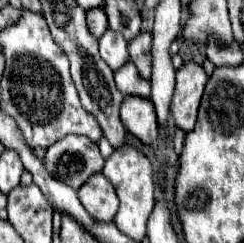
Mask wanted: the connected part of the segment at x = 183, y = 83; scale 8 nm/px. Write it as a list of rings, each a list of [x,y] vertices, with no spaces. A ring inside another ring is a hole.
[[[195,61],[183,63],[183,67],[177,71],[177,83],[175,83],[175,93],[171,101],[171,115],[175,117],[177,127],[183,129],[185,133],[195,127],[197,109],[199,109],[205,83],[207,83],[207,73]]]

